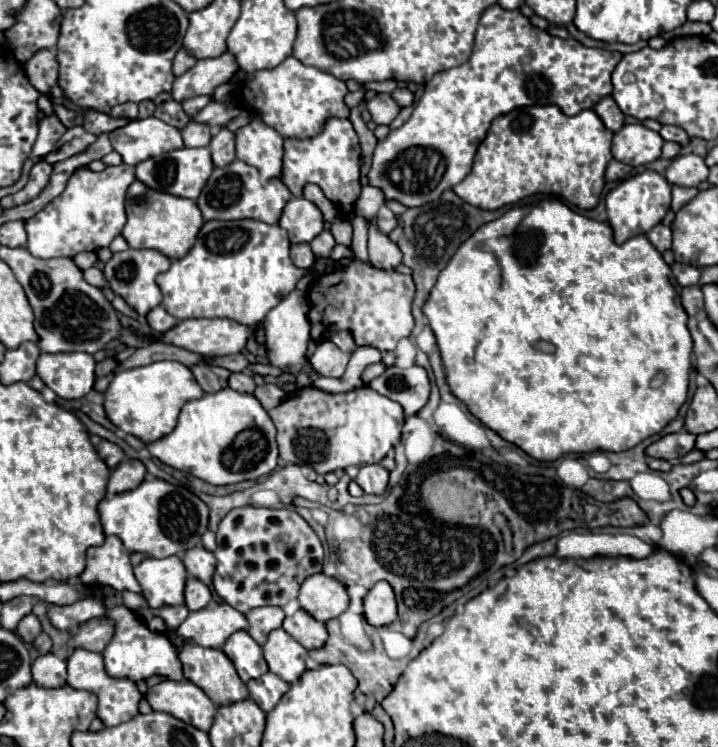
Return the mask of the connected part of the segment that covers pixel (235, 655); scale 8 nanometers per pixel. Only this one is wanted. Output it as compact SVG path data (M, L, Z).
M244 630L234 632L222 646L222 652L234 662L242 682L260 678L262 674L268 672L268 664L262 656L262 648Z

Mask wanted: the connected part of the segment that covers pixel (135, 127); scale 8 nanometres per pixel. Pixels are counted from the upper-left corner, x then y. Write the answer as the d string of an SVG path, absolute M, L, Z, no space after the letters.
M154 116L130 120L126 126L112 130L108 136L114 152L118 152L124 164L130 166L184 146L180 130Z

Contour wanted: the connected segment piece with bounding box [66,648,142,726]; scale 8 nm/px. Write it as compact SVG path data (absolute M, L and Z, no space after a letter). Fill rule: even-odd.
M78 648L68 660L68 684L76 690L88 690L92 694L96 694L98 698L98 718L104 722L104 726L116 726L120 722L126 722L130 718L134 718L138 714L138 702L142 698L142 694L138 692L136 684L132 680L116 680L116 678L110 678L104 670L104 660L102 660L102 654L98 652L88 652L88 650L82 650Z

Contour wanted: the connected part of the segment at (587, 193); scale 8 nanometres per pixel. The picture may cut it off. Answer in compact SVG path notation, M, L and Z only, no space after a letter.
M526 106L498 116L476 150L470 174L452 190L472 206L496 210L532 194L556 196L590 210L604 190L604 170L612 160L612 132L594 110L566 116L558 106Z

